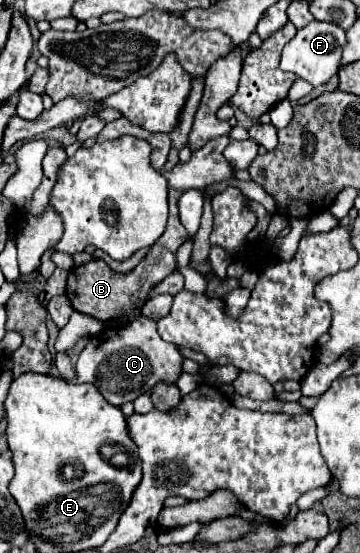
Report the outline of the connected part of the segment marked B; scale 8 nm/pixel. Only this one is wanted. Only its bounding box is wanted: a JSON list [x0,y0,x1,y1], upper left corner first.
[67,187,189,321]

